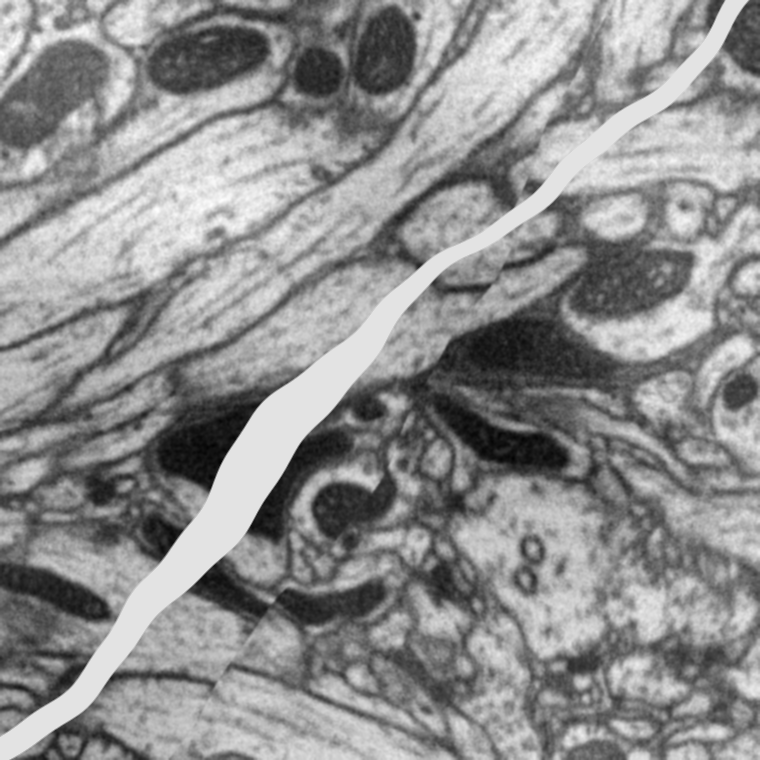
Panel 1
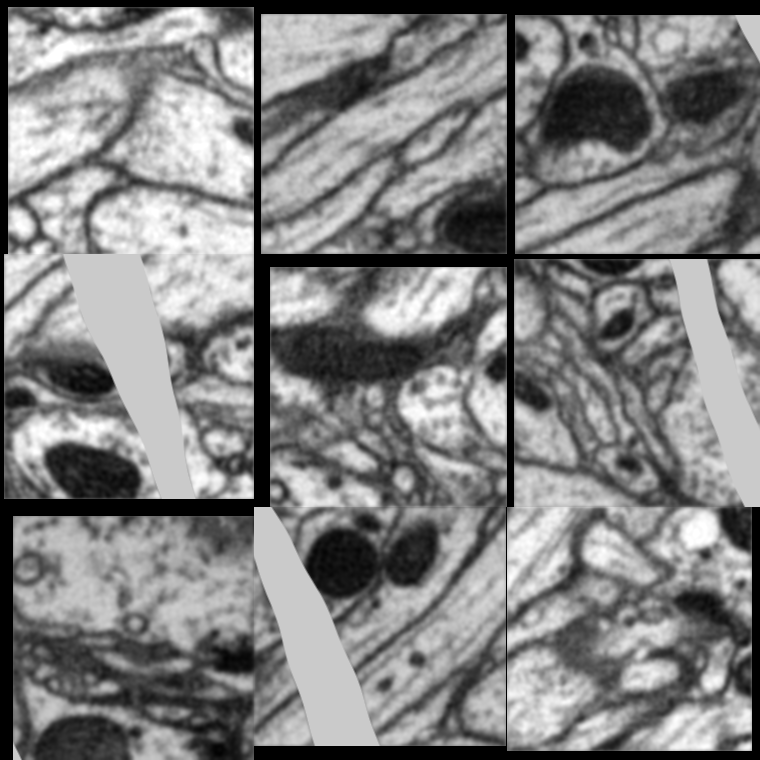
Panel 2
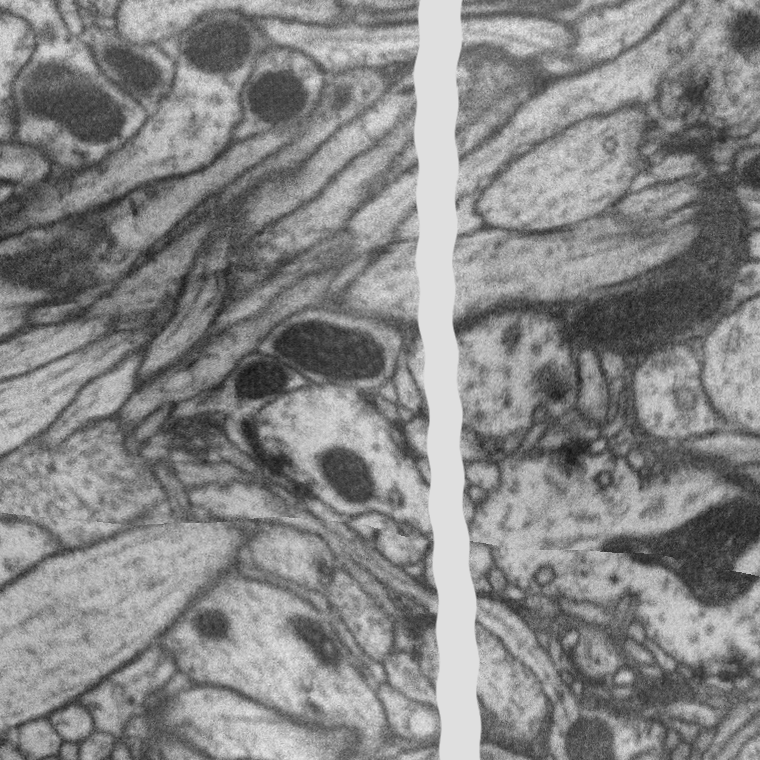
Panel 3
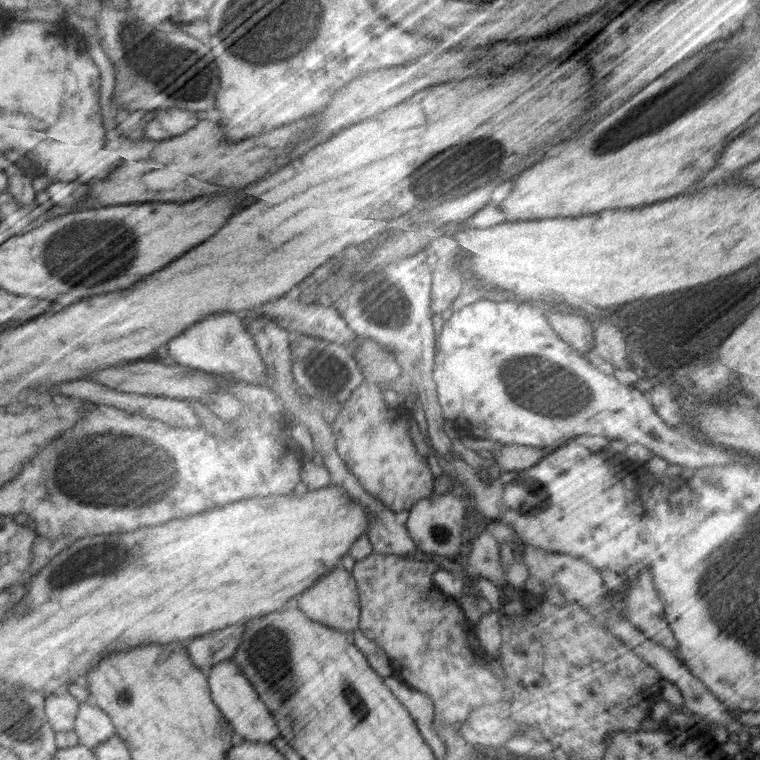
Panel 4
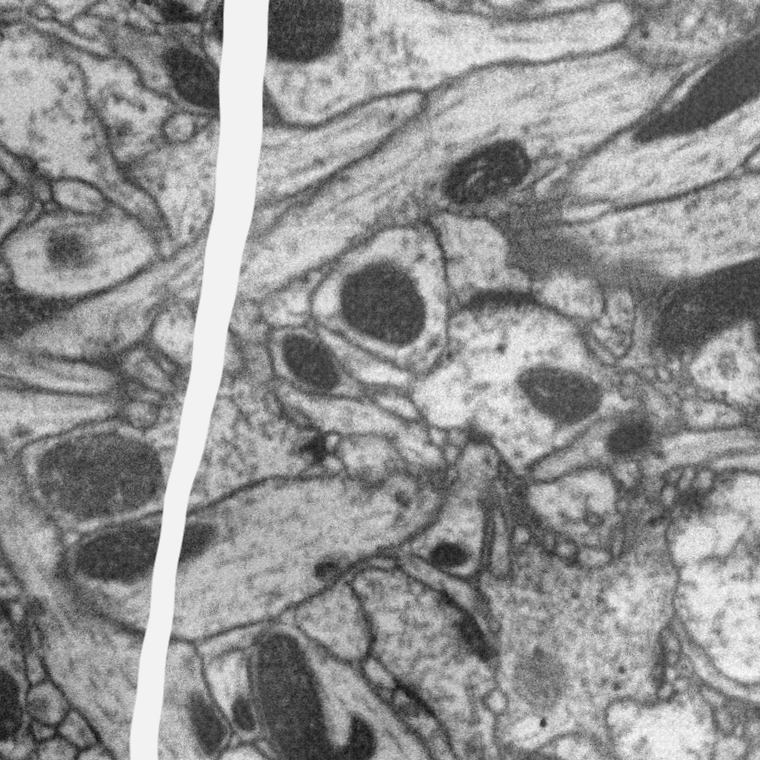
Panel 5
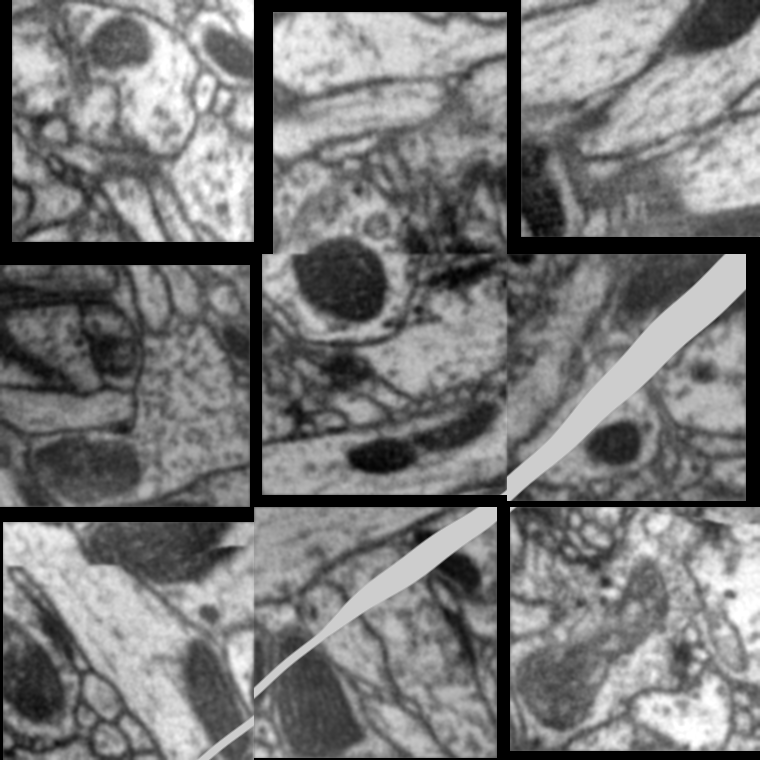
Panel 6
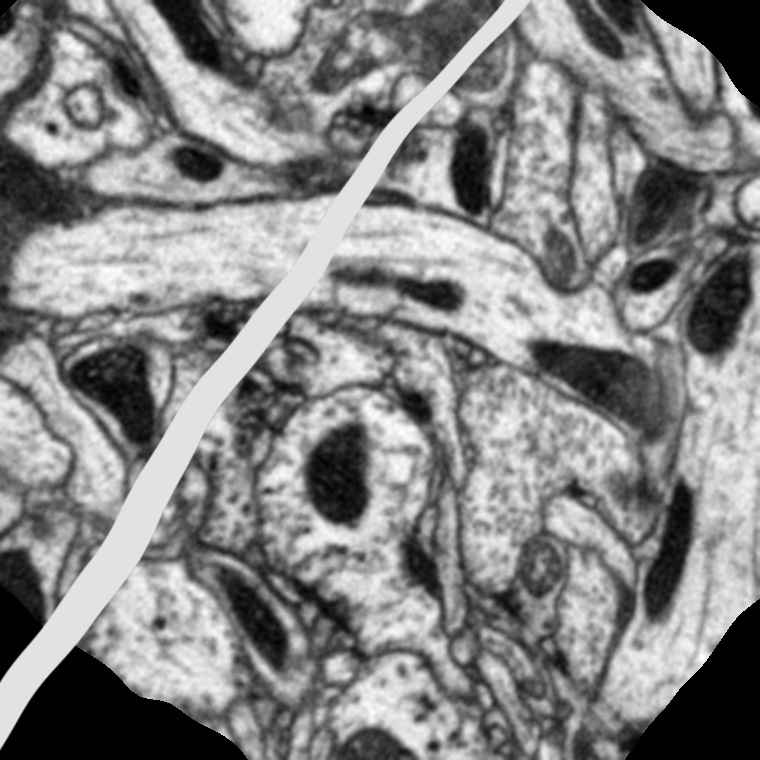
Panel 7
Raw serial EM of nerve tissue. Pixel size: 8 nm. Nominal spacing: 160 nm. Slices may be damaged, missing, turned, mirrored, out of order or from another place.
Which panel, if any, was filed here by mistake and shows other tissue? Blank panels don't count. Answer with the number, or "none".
none

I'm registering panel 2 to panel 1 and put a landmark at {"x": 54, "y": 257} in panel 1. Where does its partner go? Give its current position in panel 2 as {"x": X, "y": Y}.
{"x": 297, "y": 18}

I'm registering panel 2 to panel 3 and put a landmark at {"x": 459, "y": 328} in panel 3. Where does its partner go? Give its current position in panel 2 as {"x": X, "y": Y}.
{"x": 211, "y": 314}

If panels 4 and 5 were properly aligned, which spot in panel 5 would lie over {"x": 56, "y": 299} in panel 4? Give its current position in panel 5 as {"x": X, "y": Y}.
{"x": 42, "y": 295}

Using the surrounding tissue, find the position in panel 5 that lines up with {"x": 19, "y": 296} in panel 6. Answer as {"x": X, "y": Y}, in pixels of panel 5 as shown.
{"x": 23, "y": 290}

